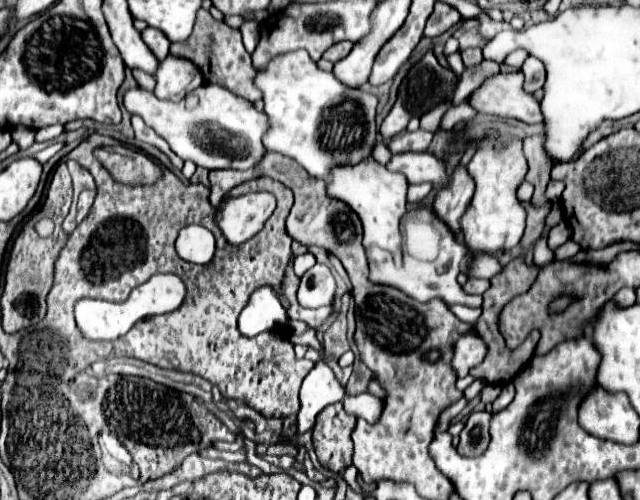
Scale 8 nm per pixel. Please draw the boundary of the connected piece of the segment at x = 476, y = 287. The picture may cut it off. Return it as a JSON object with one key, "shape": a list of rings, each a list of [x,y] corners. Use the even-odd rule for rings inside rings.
{"shape":[[[469,279],[465,285],[463,285],[463,289],[467,291],[467,293],[471,293],[471,295],[483,295],[487,289],[489,289],[489,281],[485,281],[485,279]]]}

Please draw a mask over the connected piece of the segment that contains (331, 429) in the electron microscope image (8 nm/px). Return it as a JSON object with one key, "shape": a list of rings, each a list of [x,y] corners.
{"shape":[[[341,403],[328,405],[316,417],[316,425],[312,435],[313,446],[319,463],[323,467],[329,467],[329,471],[341,473],[343,469],[347,469],[351,465],[351,455],[353,455],[351,433],[355,429],[355,423],[357,423],[357,419],[347,415]]]}

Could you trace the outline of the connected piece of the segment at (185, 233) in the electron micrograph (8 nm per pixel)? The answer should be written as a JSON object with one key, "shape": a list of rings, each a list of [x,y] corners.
{"shape":[[[187,225],[179,231],[177,253],[189,263],[209,263],[215,253],[215,237],[205,227]]]}

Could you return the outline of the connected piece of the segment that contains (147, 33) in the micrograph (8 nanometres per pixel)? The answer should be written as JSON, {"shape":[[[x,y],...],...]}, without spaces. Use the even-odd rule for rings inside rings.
{"shape":[[[147,27],[141,35],[143,35],[143,41],[147,43],[147,47],[151,49],[151,53],[153,53],[159,61],[169,55],[169,39],[167,39],[159,29]]]}

